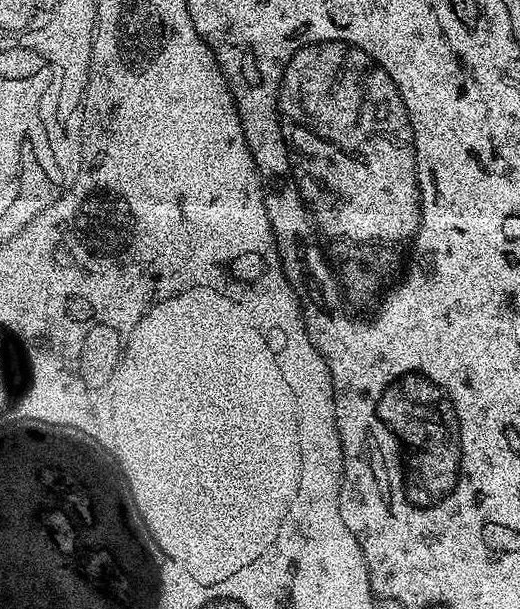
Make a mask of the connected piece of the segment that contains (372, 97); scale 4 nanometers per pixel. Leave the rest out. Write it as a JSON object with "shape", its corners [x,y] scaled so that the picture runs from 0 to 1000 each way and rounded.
{"shape":[[[627,67],[625,71],[588,71],[575,77],[558,94],[558,100],[546,115],[546,125],[538,135],[538,161],[535,164],[535,181],[548,197],[560,199],[563,204],[592,209],[610,222],[627,232],[635,232],[642,240],[654,241],[660,248],[667,248],[671,255],[687,256],[708,268],[713,274],[752,274],[767,276],[767,268],[777,268],[794,259],[800,251],[796,238],[796,218],[788,205],[788,192],[781,172],[773,166],[773,159],[765,153],[765,146],[758,140],[758,133],[750,126],[750,120],[742,120],[742,113],[735,113],[710,94],[694,77],[685,77],[679,71],[652,71],[650,67]]]}

